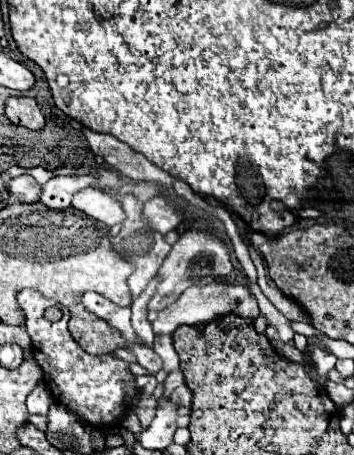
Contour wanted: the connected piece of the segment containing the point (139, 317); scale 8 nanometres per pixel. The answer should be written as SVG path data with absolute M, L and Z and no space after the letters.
M154 277L152 281L150 281L150 285L144 289L144 293L132 303L132 327L134 327L134 331L136 331L136 335L140 337L140 339L144 339L144 343L148 345L148 347L152 347L154 345L154 331L152 331L152 325L148 323L148 319L146 319L146 309L144 309L144 303L148 301L148 295L152 295L152 287L156 287L156 279L158 277Z

